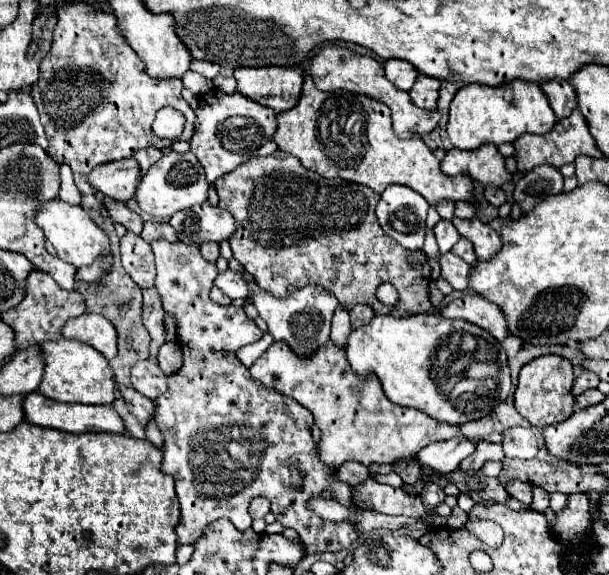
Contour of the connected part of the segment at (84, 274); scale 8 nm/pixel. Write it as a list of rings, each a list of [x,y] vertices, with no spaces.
[[[102,253],[92,265],[80,267],[78,273],[76,273],[76,277],[78,277],[80,281],[88,281],[88,283],[90,283],[90,281],[96,281],[96,279],[102,277],[102,273],[104,273],[104,269],[106,269],[108,265],[112,265],[112,255],[110,255],[110,253]]]

